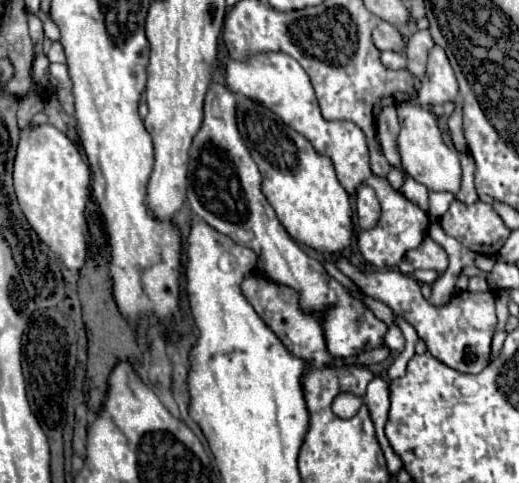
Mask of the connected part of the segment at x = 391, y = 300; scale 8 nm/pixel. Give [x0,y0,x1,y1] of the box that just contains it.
[337,258,495,374]

